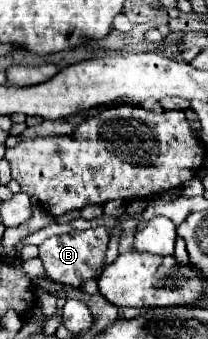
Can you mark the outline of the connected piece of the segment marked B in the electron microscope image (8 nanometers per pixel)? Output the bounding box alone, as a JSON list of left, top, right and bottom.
[39,225,109,289]

